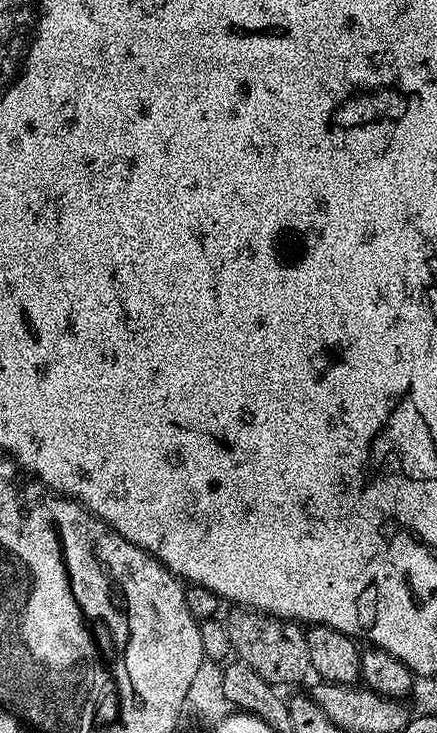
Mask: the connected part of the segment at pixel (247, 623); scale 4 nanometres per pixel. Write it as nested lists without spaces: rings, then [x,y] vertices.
[[[241,607],[226,616],[226,623],[232,650],[239,663],[254,669],[267,684],[296,684],[304,675],[309,675],[312,667],[310,650],[306,646],[305,629],[299,623],[279,620],[265,612],[254,612],[251,608]]]

